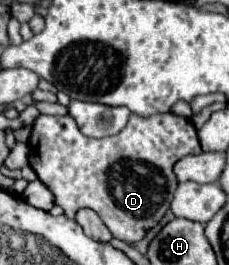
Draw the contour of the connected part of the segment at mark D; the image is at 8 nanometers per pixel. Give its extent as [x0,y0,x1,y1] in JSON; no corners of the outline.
[29,112,199,244]

